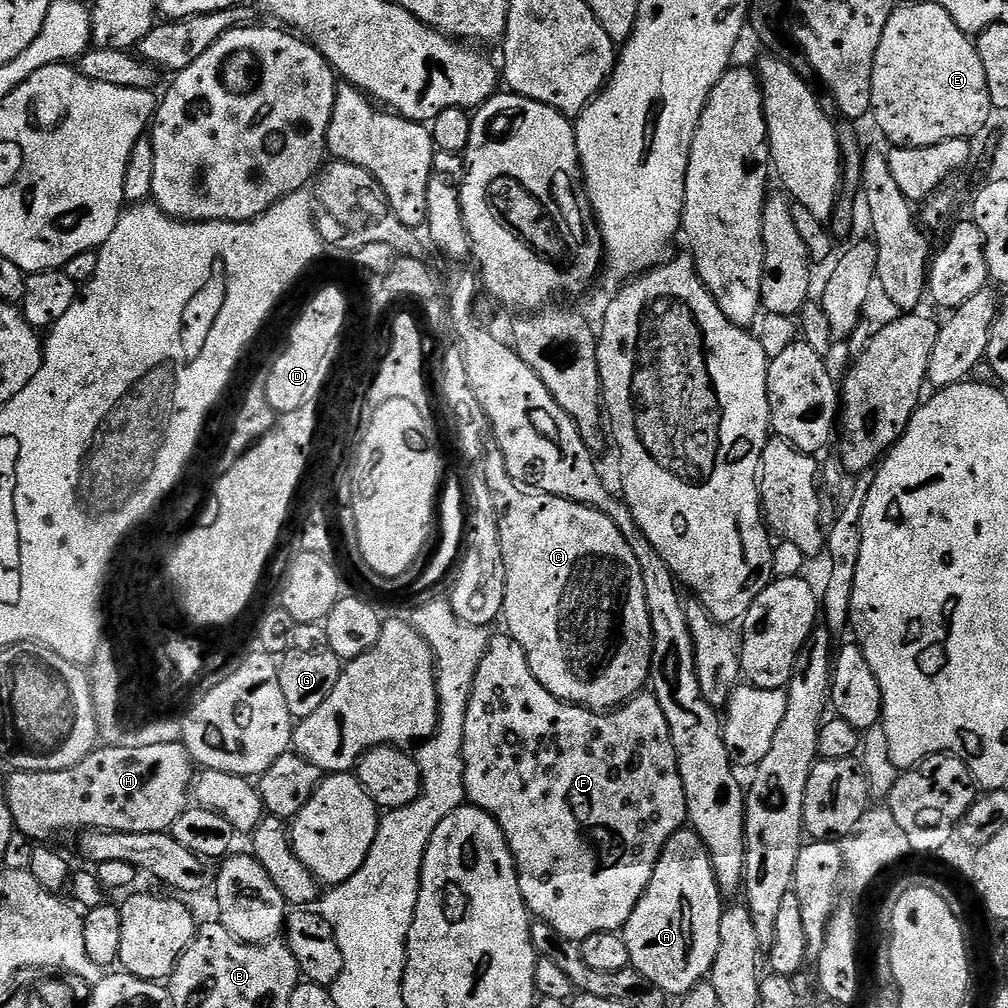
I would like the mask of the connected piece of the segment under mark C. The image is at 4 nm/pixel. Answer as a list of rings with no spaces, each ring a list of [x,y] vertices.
[[[524,494],[516,496],[512,504],[504,504],[500,508],[500,516],[495,517],[502,562],[504,563],[504,611],[502,621],[507,635],[524,651],[528,668],[534,679],[557,700],[565,701],[578,708],[586,708],[597,714],[615,710],[645,691],[652,671],[652,627],[650,614],[646,606],[646,586],[642,582],[642,570],[638,566],[638,558],[632,547],[622,538],[620,528],[612,521],[611,515],[586,504],[576,504],[573,500],[563,500],[557,496],[543,494]]]

